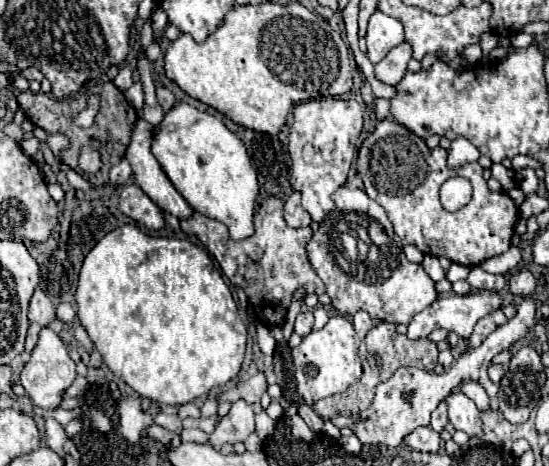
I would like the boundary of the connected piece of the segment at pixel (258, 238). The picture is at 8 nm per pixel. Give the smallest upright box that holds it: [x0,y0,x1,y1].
[180,198,324,324]

